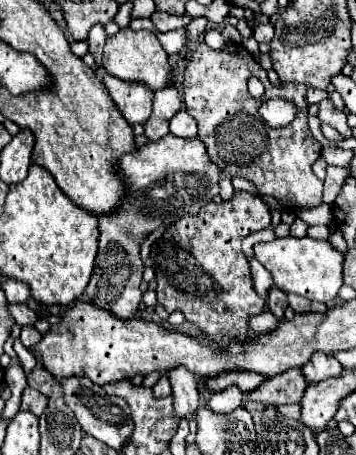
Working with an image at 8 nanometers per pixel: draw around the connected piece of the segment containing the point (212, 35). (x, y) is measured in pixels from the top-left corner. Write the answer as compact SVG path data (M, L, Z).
M209 29L205 33L205 43L211 47L211 49L221 49L225 45L225 39L223 35L217 31L217 29Z

